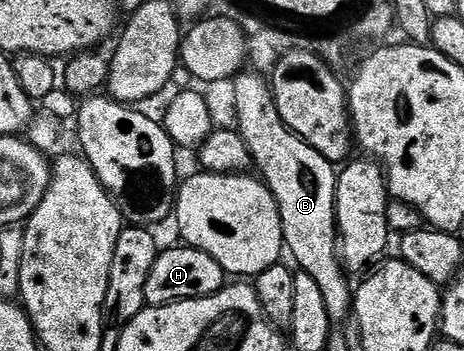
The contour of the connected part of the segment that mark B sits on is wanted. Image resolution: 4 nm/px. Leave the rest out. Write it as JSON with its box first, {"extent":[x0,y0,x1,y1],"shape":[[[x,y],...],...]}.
{"extent":[232,72,352,324],"shape":[[[243,72],[238,75],[237,78],[233,79],[232,87],[234,86],[234,114],[238,117],[238,123],[236,123],[236,129],[239,134],[241,134],[244,144],[248,148],[250,153],[251,163],[256,167],[258,166],[257,173],[260,175],[261,181],[266,183],[268,189],[272,192],[272,196],[276,200],[278,205],[278,211],[280,212],[280,224],[282,225],[282,240],[285,249],[288,254],[298,261],[297,269],[309,276],[312,276],[316,283],[320,286],[321,295],[324,298],[325,307],[328,310],[328,316],[330,321],[334,324],[339,324],[345,320],[349,319],[352,314],[352,282],[350,282],[346,277],[348,277],[347,271],[344,269],[342,260],[340,257],[340,251],[338,249],[338,221],[336,220],[336,184],[338,183],[338,170],[336,169],[335,163],[324,160],[324,156],[320,156],[320,152],[316,152],[316,148],[312,148],[304,140],[300,140],[300,136],[296,136],[288,127],[284,124],[284,120],[280,120],[280,112],[276,108],[274,103],[274,91],[270,89],[270,83],[264,77],[261,78],[258,74],[250,74],[251,72]]]}

